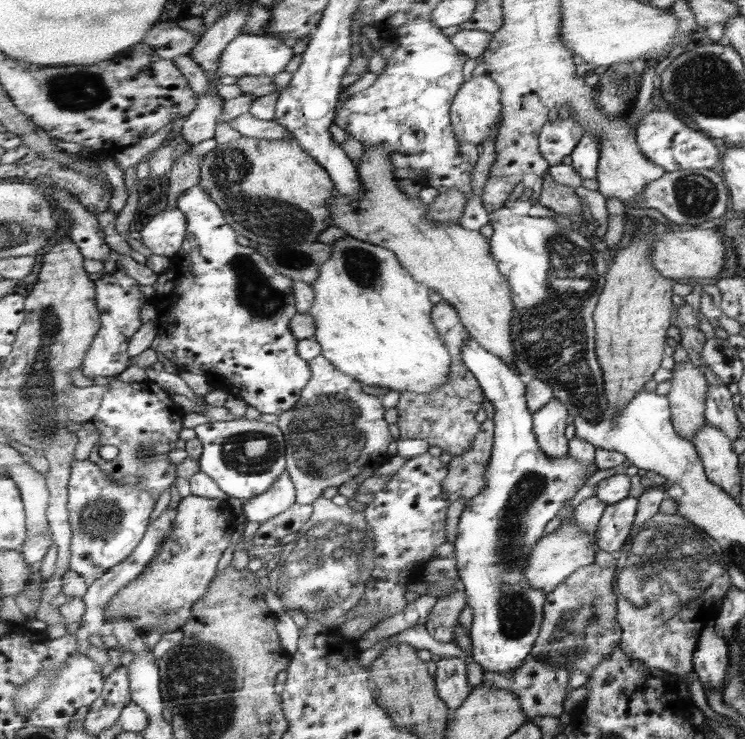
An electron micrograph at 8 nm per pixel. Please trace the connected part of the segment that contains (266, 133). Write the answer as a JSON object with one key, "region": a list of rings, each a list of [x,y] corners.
{"region":[[[249,112],[239,115],[230,121],[230,127],[240,132],[241,136],[256,138],[258,140],[288,139],[288,132],[284,126],[275,121],[254,119]]]}

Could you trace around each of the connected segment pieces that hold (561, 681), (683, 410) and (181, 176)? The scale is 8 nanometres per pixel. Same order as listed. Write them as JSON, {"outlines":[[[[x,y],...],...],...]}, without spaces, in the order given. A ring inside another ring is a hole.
{"outlines":[[[[614,561],[614,567],[602,568],[598,563],[586,565],[575,571],[565,583],[550,591],[546,596],[544,605],[544,623],[541,633],[534,645],[530,656],[526,658],[521,667],[515,668],[507,673],[486,671],[483,682],[496,688],[510,689],[516,693],[529,721],[536,717],[549,716],[559,718],[563,711],[565,696],[572,690],[570,684],[571,674],[579,670],[584,674],[590,674],[593,668],[599,666],[605,657],[608,657],[614,647],[620,644],[622,638],[622,627],[617,619],[617,600],[619,594],[616,592],[616,575],[619,570],[619,562]]],[[[689,360],[676,365],[666,374],[672,387],[667,394],[670,420],[682,438],[693,443],[695,434],[705,426],[706,400],[709,382],[702,370]]],[[[189,152],[178,158],[168,176],[170,209],[177,208],[177,198],[181,197],[185,190],[199,183],[202,161],[204,161],[202,156],[192,156]]]]}

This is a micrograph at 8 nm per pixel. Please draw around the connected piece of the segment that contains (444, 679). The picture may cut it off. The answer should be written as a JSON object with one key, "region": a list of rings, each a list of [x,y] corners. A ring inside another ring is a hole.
{"region":[[[440,657],[436,664],[438,692],[450,711],[454,711],[462,707],[473,691],[468,683],[466,662],[459,658]]]}

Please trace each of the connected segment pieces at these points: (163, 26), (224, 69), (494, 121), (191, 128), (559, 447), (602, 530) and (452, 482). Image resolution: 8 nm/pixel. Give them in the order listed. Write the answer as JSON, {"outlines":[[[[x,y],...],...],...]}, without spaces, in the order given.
{"outlines":[[[[167,20],[154,23],[142,43],[150,45],[158,56],[173,60],[176,55],[188,55],[200,37],[198,33],[193,35],[190,31],[178,27],[177,23]]],[[[240,33],[220,54],[218,59],[217,74],[221,76],[274,76],[284,72],[286,64],[294,58],[292,43],[270,35],[254,36],[253,34]]],[[[488,75],[473,76],[466,81],[460,91],[456,93],[454,101],[452,101],[452,124],[454,134],[457,134],[458,141],[462,144],[472,143],[474,145],[482,145],[490,131],[501,125],[502,92],[499,84],[496,84]]],[[[213,81],[210,83],[208,96],[198,96],[197,107],[190,112],[182,128],[183,138],[192,146],[215,138],[217,120],[223,111],[224,103],[218,98],[216,85]]],[[[556,396],[546,406],[533,412],[537,443],[552,458],[559,459],[569,454],[569,440],[564,436],[568,415],[567,406]]],[[[628,495],[624,500],[607,505],[595,530],[598,550],[619,555],[636,526],[639,503],[638,498]]],[[[486,419],[481,432],[476,436],[473,448],[460,456],[452,457],[449,476],[444,480],[444,487],[449,492],[451,501],[464,499],[466,506],[483,491],[485,468],[492,460],[494,434],[496,434],[495,422]]]]}

